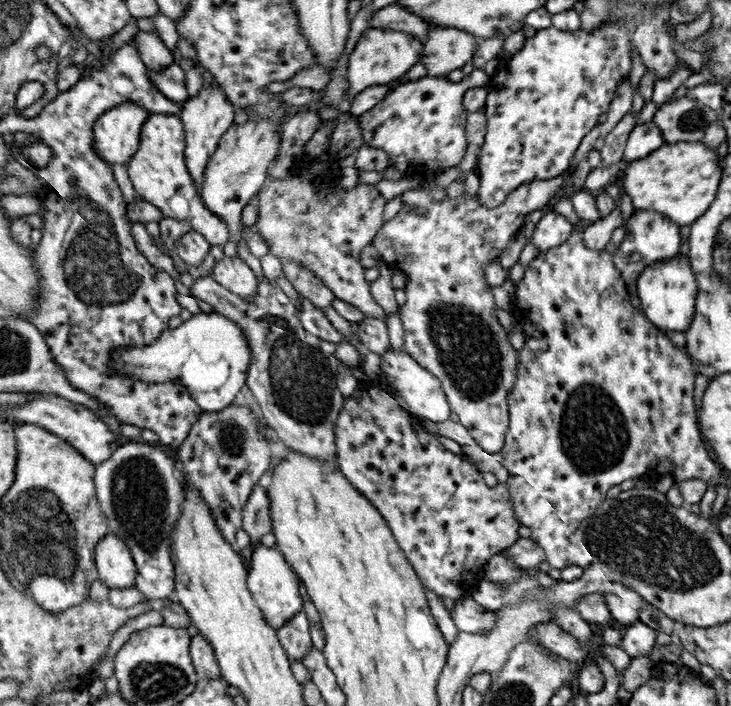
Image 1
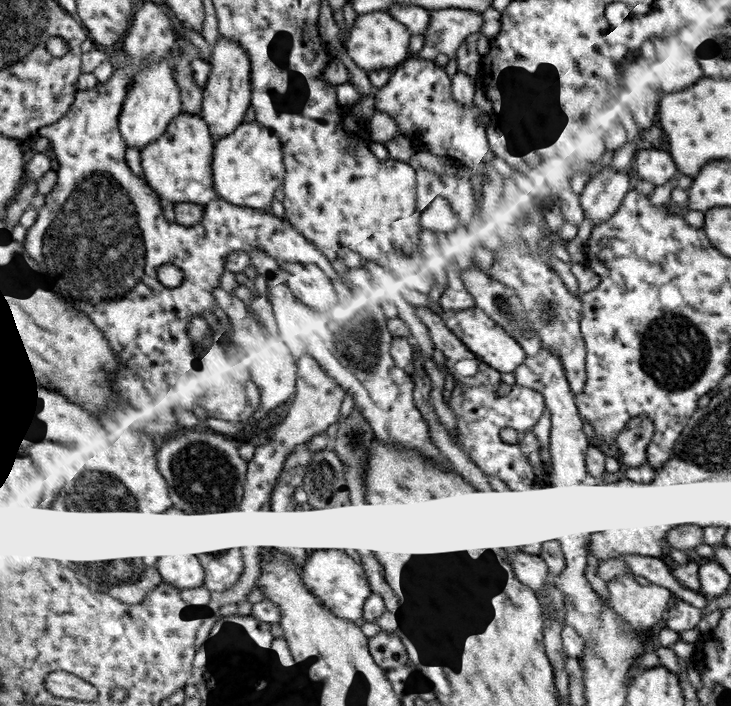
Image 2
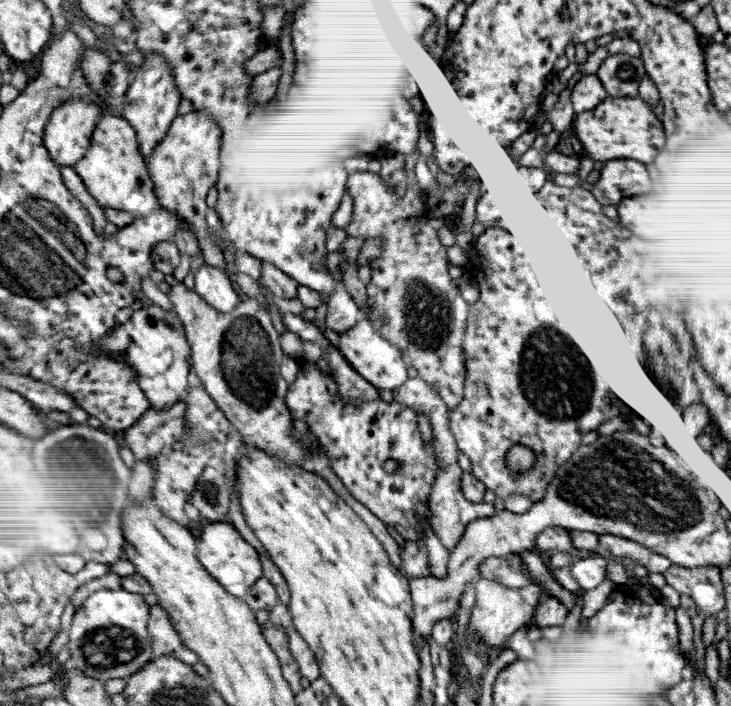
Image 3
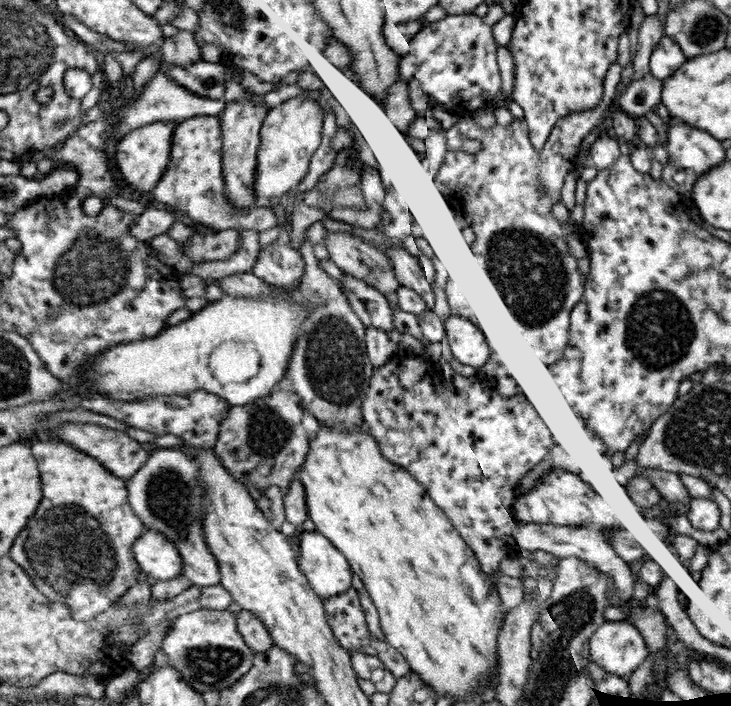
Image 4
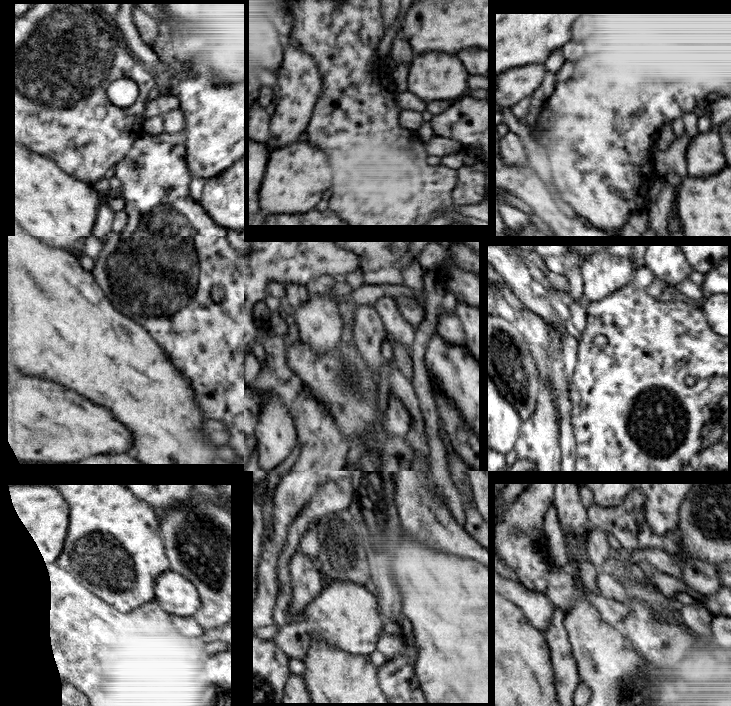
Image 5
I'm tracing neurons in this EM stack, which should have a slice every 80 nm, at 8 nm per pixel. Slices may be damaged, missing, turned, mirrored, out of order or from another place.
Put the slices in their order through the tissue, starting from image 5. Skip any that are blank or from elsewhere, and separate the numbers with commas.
5, 2, 3, 1, 4

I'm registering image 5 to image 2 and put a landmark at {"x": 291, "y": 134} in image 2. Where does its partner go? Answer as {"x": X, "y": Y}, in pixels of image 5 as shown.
{"x": 347, "y": 147}

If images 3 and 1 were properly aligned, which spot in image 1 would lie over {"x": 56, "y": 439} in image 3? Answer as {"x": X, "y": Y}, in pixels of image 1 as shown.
{"x": 118, "y": 460}

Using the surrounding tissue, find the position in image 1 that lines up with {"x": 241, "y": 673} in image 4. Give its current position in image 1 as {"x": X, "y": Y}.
{"x": 186, "y": 692}

